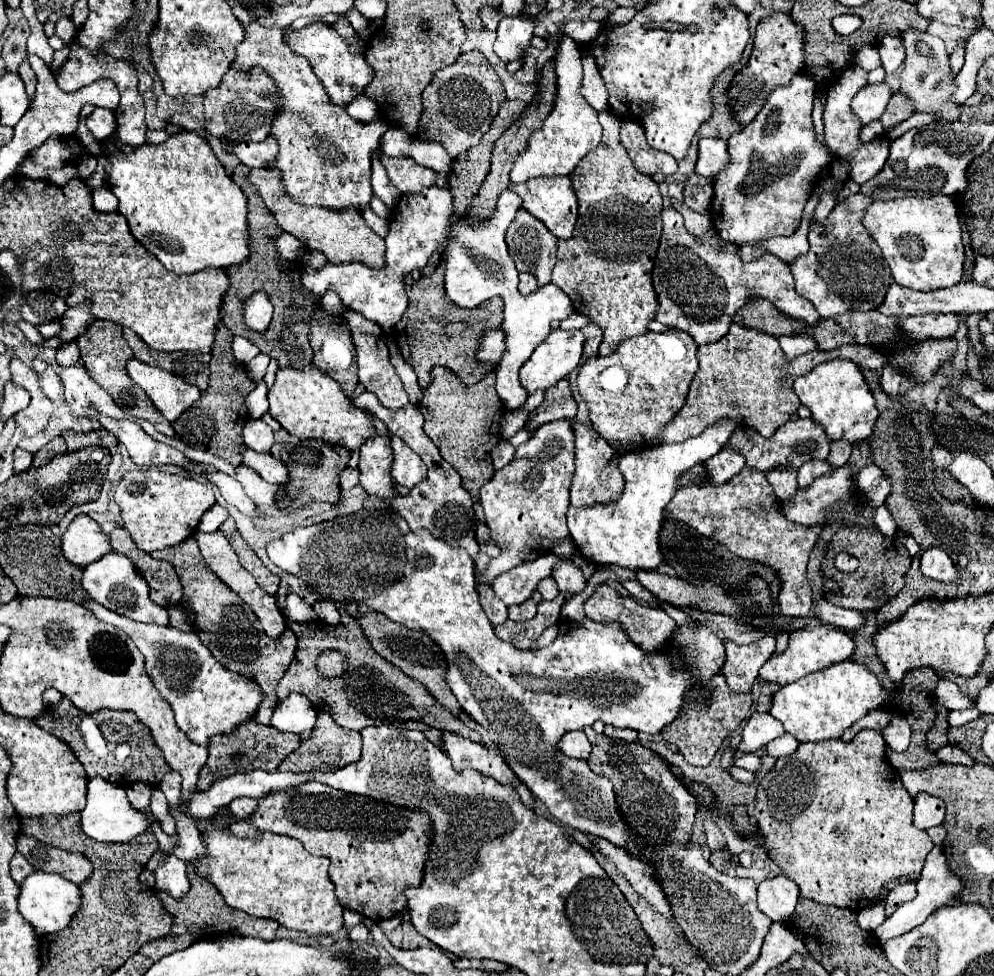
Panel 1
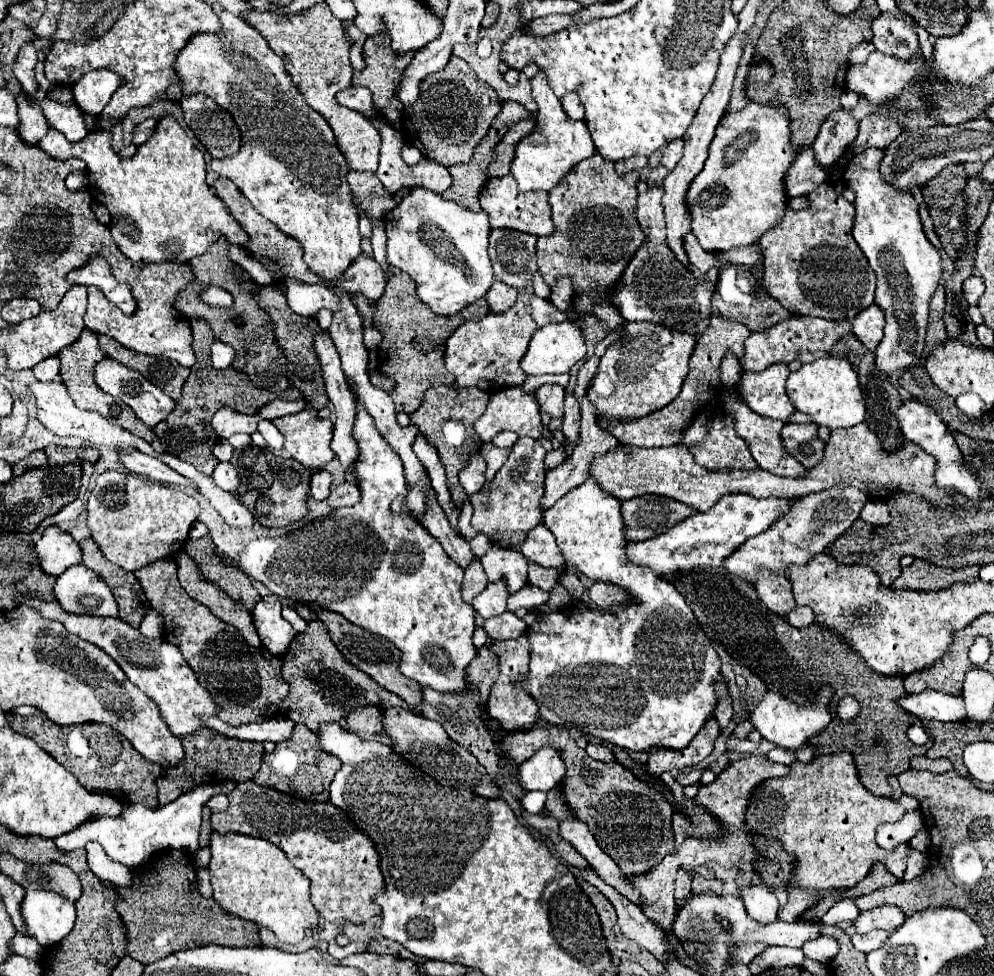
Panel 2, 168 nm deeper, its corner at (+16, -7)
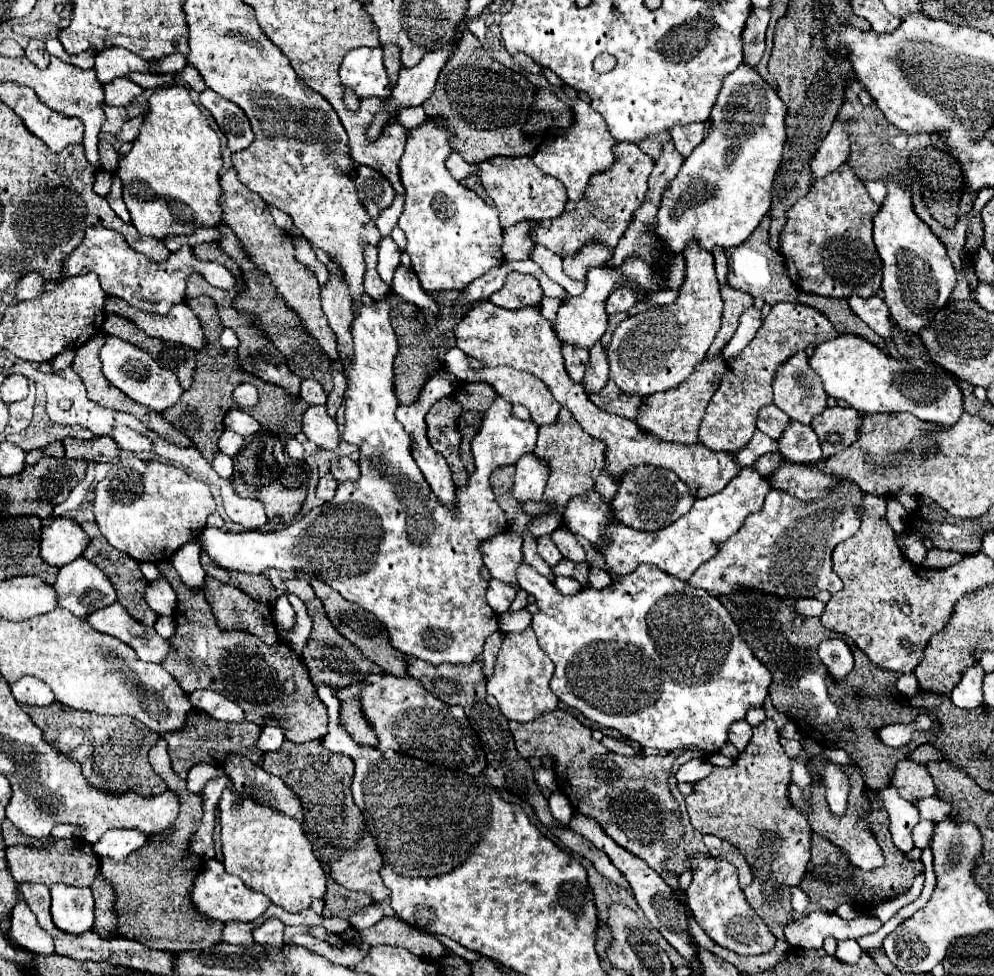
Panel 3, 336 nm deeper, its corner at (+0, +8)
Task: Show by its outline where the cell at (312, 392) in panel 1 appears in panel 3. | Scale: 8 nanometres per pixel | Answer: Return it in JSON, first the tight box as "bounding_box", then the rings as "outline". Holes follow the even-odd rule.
{"bounding_box":[302,405,340,449],"outline":[[[312,405],[302,417],[302,433],[320,449],[338,449],[340,433],[336,419],[328,415],[326,405]]]}

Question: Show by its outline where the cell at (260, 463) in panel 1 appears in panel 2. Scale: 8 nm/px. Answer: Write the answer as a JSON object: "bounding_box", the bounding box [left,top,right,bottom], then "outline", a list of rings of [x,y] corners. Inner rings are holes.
{"bounding_box":[212,462,238,492],"outline":[[[220,462],[220,464],[214,468],[212,478],[214,478],[216,486],[220,486],[222,490],[232,492],[232,490],[238,488],[238,470],[236,470],[232,464],[228,464],[228,462]]]}

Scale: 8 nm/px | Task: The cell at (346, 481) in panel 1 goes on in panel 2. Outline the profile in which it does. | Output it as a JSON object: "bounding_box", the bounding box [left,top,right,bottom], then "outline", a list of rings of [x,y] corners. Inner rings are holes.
{"bounding_box":[310,470,332,502],"outline":[[[324,470],[314,472],[312,482],[310,482],[310,498],[318,500],[318,502],[326,500],[326,496],[330,494],[330,488],[332,488],[332,474],[328,474]]]}

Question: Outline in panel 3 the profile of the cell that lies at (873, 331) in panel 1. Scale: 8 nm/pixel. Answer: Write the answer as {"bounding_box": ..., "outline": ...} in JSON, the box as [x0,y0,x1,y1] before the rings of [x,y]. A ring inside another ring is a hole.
{"bounding_box":[700,303,838,451],"outline":[[[776,303],[764,317],[752,343],[736,357],[722,377],[718,391],[714,393],[706,415],[700,423],[700,443],[714,451],[738,451],[746,447],[756,431],[758,411],[772,403],[772,377],[780,363],[806,347],[820,345],[824,341],[836,339],[838,333],[830,319],[818,309],[802,303]]]}

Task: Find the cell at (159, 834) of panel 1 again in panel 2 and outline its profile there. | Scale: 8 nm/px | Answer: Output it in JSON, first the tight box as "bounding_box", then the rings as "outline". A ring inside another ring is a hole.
{"bounding_box":[212,782,382,924],"outline":[[[238,782],[236,788],[228,794],[230,806],[224,812],[212,814],[212,830],[226,834],[226,832],[240,832],[248,834],[254,838],[264,838],[276,846],[280,846],[288,860],[304,872],[310,880],[310,894],[312,894],[312,904],[330,922],[336,920],[346,920],[352,924],[362,924],[368,922],[372,916],[380,914],[380,906],[374,904],[372,896],[382,892],[382,874],[378,868],[378,852],[372,844],[372,840],[356,828],[356,824],[336,806],[332,804],[316,804],[316,802],[304,802],[294,796],[288,796],[284,792],[258,786],[256,782]]]}

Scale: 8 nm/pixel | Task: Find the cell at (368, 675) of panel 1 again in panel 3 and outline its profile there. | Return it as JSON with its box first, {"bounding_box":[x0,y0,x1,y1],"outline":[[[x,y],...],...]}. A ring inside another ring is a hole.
{"bounding_box":[286,577,384,689],"outline":[[[294,577],[294,579],[288,579],[286,581],[286,587],[288,587],[288,591],[292,591],[292,593],[296,593],[304,603],[306,603],[306,607],[308,607],[308,613],[310,613],[310,617],[312,617],[312,633],[310,633],[310,637],[308,637],[308,643],[306,643],[306,647],[304,647],[304,651],[302,651],[302,661],[304,661],[304,665],[308,667],[308,671],[310,671],[310,679],[312,679],[312,683],[318,687],[320,683],[324,683],[324,685],[328,685],[328,687],[332,687],[332,689],[342,689],[342,687],[348,687],[348,685],[352,685],[352,683],[362,683],[370,673],[384,673],[380,667],[376,667],[370,659],[366,659],[362,653],[360,653],[360,649],[356,649],[352,643],[348,643],[346,641],[346,637],[342,637],[336,629],[334,629],[334,625],[328,621],[328,617],[326,617],[326,609],[324,609],[324,605],[318,601],[318,597],[316,597],[316,593],[314,593],[314,589],[312,589],[312,585],[308,583],[308,579],[306,577]]]}

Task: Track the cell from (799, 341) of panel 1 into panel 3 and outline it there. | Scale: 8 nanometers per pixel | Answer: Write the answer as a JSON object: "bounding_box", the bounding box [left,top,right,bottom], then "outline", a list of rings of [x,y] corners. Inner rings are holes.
{"bounding_box":[772,351,828,425],"outline":[[[804,351],[796,353],[794,357],[784,361],[776,369],[776,375],[772,379],[772,387],[774,387],[774,405],[780,407],[788,417],[792,417],[792,419],[796,419],[804,425],[808,425],[814,415],[818,415],[826,409],[826,399],[828,397],[822,391],[820,377],[816,377],[816,373],[812,373],[812,369],[808,365],[808,355]]]}

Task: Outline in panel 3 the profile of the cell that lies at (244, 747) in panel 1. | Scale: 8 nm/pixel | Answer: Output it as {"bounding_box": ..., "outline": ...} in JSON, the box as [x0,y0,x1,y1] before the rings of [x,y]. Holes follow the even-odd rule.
{"bounding_box":[166,709,264,779],"outline":[[[192,709],[188,713],[186,727],[176,731],[176,733],[166,735],[168,753],[170,753],[170,759],[172,759],[172,769],[178,777],[186,779],[190,767],[194,767],[198,763],[210,763],[210,765],[222,767],[222,763],[226,761],[228,755],[244,755],[252,763],[260,763],[260,759],[264,755],[256,747],[260,733],[262,733],[262,727],[258,727],[256,723],[250,723],[250,721],[244,721],[244,723],[216,721],[214,717],[208,717],[208,713],[204,713],[202,709]]]}

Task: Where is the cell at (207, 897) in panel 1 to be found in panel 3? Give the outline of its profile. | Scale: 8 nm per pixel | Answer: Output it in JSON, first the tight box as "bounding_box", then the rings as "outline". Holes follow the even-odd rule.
{"bounding_box":[100,739,224,951],"outline":[[[164,739],[150,749],[148,759],[152,769],[166,781],[168,789],[180,793],[180,815],[178,819],[164,829],[162,833],[150,835],[148,845],[130,853],[128,857],[114,861],[110,857],[100,859],[100,873],[112,881],[118,899],[116,899],[116,913],[118,913],[118,931],[126,939],[140,941],[152,949],[162,951],[186,951],[186,949],[206,949],[208,943],[220,943],[224,921],[210,919],[202,915],[192,905],[192,887],[194,879],[204,869],[204,859],[190,853],[190,837],[196,833],[198,823],[202,819],[202,797],[188,793],[184,789],[184,781],[176,777],[168,757],[168,745]]]}

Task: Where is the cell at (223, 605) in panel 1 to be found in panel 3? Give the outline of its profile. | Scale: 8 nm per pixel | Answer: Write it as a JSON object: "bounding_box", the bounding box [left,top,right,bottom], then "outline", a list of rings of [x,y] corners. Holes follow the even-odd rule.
{"bounding_box":[156,561,328,743],"outline":[[[170,561],[156,563],[156,567],[178,595],[178,607],[174,613],[176,635],[170,639],[174,653],[162,665],[178,681],[178,685],[186,693],[192,693],[196,689],[212,689],[222,693],[224,697],[228,697],[244,709],[248,721],[260,727],[276,725],[288,731],[288,741],[306,743],[312,739],[322,739],[328,733],[326,707],[316,697],[314,685],[308,677],[308,669],[302,663],[302,659],[296,657],[292,647],[286,641],[266,645],[260,637],[252,633],[238,629],[220,629],[212,613],[212,605],[206,601],[202,589],[188,589],[180,581],[180,575],[176,573]],[[170,659],[176,665],[170,665]],[[190,665],[198,669],[188,671]],[[286,679],[294,679],[294,693],[288,693],[284,689]]]}

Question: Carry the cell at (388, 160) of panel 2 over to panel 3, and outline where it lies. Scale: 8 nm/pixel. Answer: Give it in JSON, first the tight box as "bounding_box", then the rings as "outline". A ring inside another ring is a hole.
{"bounding_box":[446,151,568,227],"outline":[[[450,151],[446,159],[446,167],[452,173],[452,177],[458,181],[472,173],[480,175],[482,187],[486,189],[488,197],[494,201],[494,205],[500,211],[502,227],[510,227],[518,221],[544,221],[544,219],[560,217],[568,201],[564,185],[556,177],[540,173],[532,157],[492,157],[488,161],[482,161],[480,165],[470,165],[460,157],[460,153]]]}

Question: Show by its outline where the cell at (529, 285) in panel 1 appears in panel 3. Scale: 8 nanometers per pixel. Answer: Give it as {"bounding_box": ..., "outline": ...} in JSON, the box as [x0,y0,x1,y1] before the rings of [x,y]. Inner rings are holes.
{"bounding_box":[490,273,542,309],"outline":[[[508,273],[506,283],[500,291],[496,291],[490,301],[498,307],[506,309],[520,309],[524,305],[538,305],[542,299],[542,289],[532,275],[522,273]]]}

